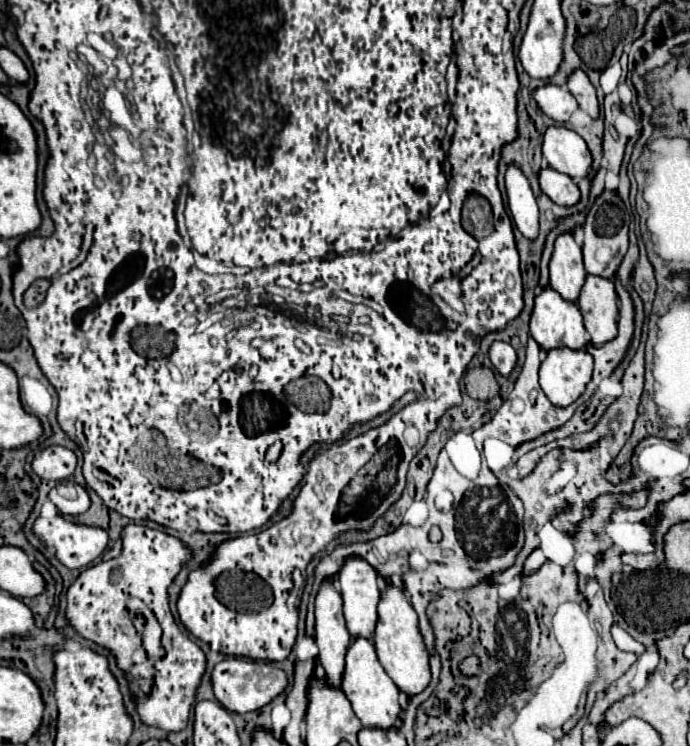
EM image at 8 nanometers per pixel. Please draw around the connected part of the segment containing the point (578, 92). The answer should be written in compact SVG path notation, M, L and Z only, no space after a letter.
M577 70L577 74L573 74L573 78L569 78L567 88L575 96L575 100L579 102L581 110L585 110L591 118L599 118L601 112L599 112L597 92L595 92L593 84L589 82L587 74L581 74L581 70Z

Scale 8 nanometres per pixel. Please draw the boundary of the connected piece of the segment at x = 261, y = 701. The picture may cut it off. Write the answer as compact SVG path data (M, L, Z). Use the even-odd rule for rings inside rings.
M229 658L215 666L213 688L223 708L227 708L229 712L245 714L267 706L275 696L279 696L287 688L287 674L281 668L271 666L267 662L255 662L255 660L249 662L243 658Z

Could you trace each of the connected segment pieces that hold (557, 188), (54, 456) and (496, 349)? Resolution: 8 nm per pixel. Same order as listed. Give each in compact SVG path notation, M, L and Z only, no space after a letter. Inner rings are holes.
M545 168L539 174L541 190L559 206L575 206L581 200L579 186L567 176L553 168Z
M63 446L43 448L35 454L35 460L33 460L35 474L55 482L67 480L75 472L75 466L77 466L77 456L73 454L73 450Z
M495 342L489 350L489 358L501 376L509 376L517 364L517 352L507 342Z

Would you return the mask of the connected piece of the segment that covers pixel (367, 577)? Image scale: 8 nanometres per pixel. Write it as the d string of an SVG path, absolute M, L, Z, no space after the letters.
M351 558L339 572L343 614L353 638L373 640L377 626L377 604L381 598L377 572L361 558Z

